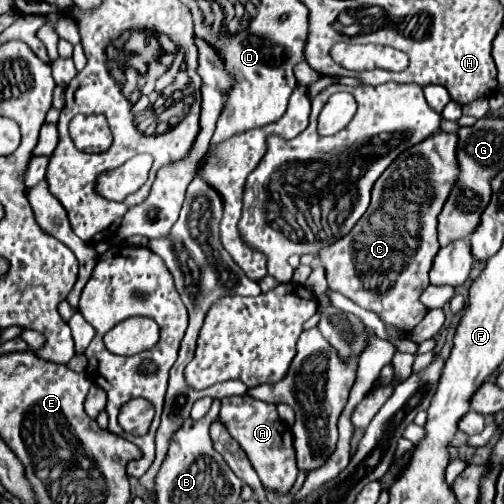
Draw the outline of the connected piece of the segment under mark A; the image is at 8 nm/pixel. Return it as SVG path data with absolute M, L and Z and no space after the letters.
M250 395L224 397L222 409L220 409L220 421L224 423L228 433L240 443L240 447L246 451L264 487L270 491L278 491L280 495L288 493L298 475L296 451L292 447L292 435L286 423L276 413L276 405L256 401Z

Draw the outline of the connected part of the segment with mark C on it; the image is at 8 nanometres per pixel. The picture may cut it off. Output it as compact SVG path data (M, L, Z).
M438 131L426 141L400 153L398 159L374 183L372 201L368 211L364 213L364 219L360 219L360 223L356 223L356 227L344 239L320 251L320 261L326 267L328 287L332 291L340 291L356 305L362 305L364 309L378 313L384 323L394 325L404 333L414 329L418 321L428 312L428 309L420 303L420 295L428 287L428 271L432 267L432 259L440 249L436 239L438 215L460 173L456 159L456 145L458 145L456 133Z

